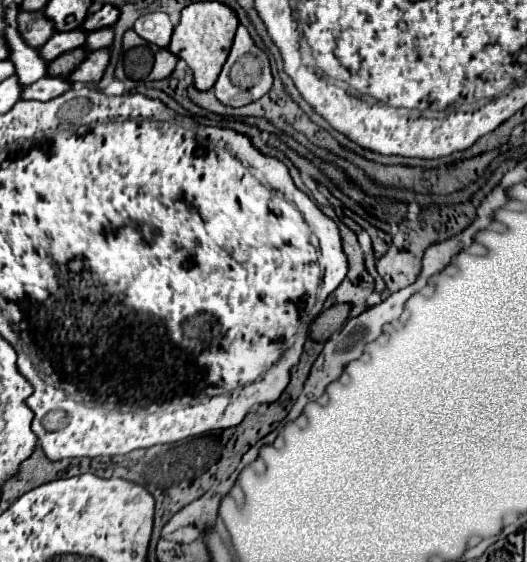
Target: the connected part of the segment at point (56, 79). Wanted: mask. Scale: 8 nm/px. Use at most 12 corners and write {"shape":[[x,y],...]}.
{"shape":[[44,76],[24,100],[52,100],[72,88],[66,76]]}

